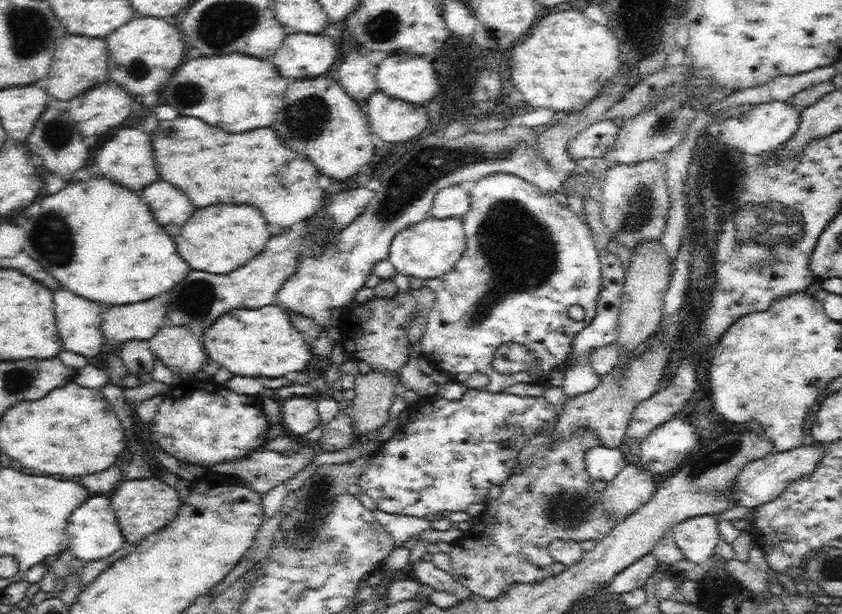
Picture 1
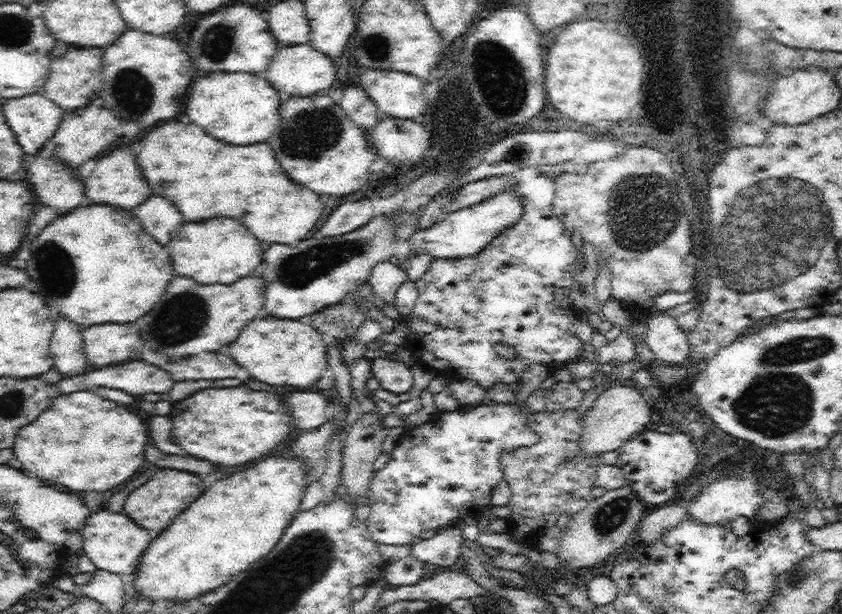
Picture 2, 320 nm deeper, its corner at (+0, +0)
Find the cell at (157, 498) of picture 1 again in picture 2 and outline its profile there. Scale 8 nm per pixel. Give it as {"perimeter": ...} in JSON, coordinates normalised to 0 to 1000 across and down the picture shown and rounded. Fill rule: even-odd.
{"perimeter":[[[195,762],[188,772],[190,782],[185,782],[185,772],[169,788],[166,795],[162,795],[147,818],[146,836],[158,849],[159,853],[177,866],[181,873],[192,868],[209,840],[214,839],[230,814],[233,808],[238,808],[238,788],[240,782],[233,772],[226,769],[214,769],[207,762]],[[185,788],[188,788],[188,805],[185,805]],[[190,808],[190,814],[188,814]]]}

